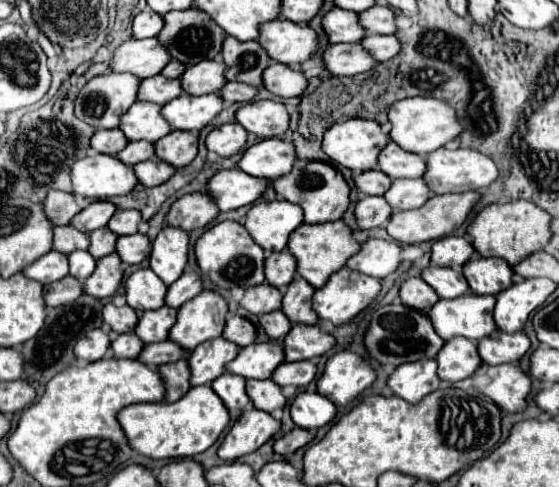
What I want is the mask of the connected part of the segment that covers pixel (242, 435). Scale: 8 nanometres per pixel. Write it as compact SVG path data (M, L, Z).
M257 408L243 412L221 442L219 458L233 462L245 454L251 454L261 448L269 438L273 438L279 430L281 422L275 420L271 414Z

